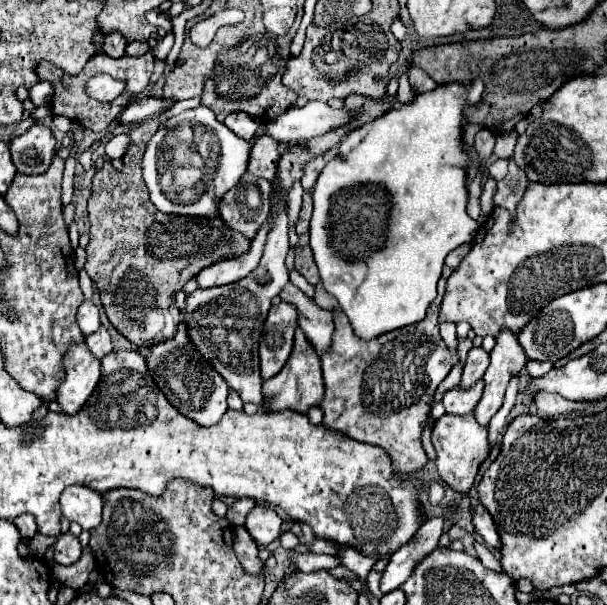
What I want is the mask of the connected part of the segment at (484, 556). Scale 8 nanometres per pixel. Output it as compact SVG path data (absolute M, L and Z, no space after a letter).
M476 542L474 544L474 548L479 559L486 568L498 573L504 572L503 568L500 565L500 561L493 555L493 553L490 550L486 548L485 545L481 545Z

